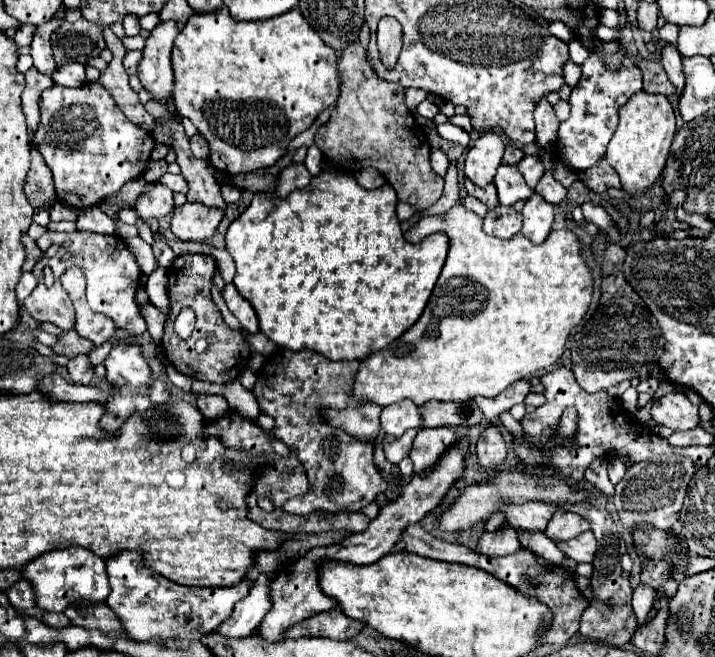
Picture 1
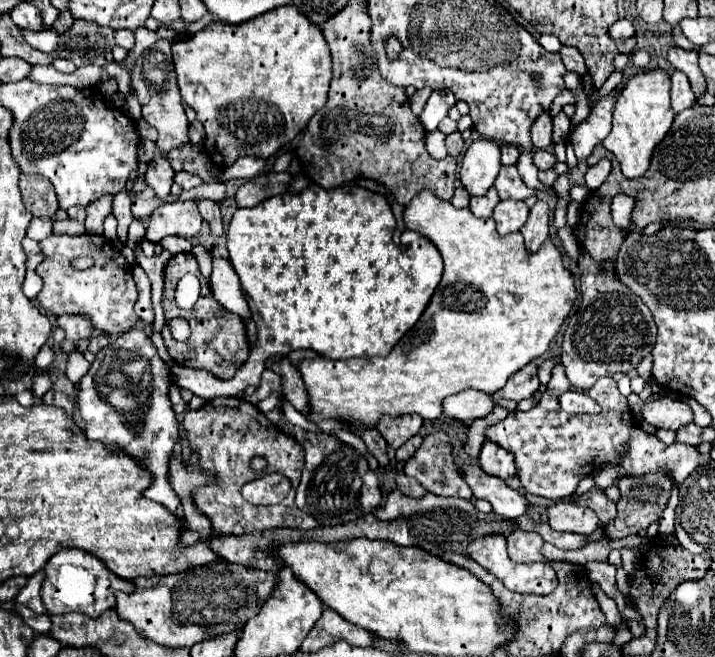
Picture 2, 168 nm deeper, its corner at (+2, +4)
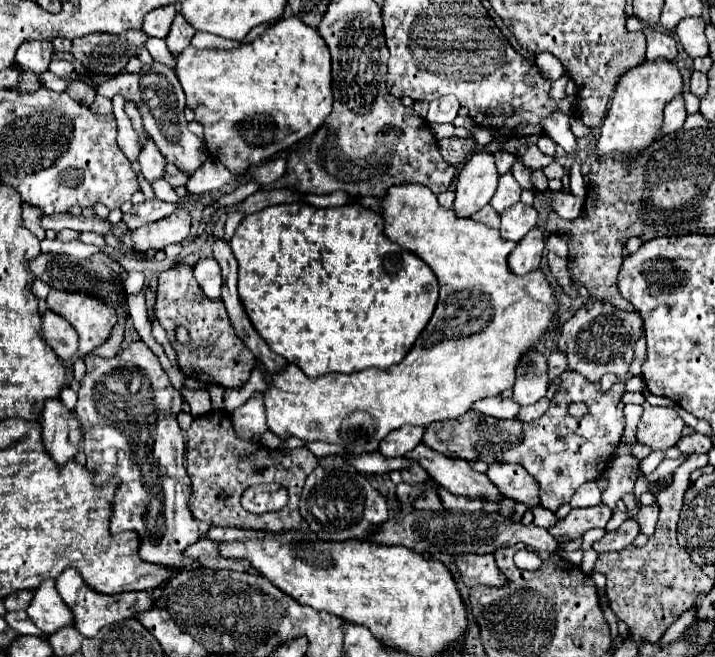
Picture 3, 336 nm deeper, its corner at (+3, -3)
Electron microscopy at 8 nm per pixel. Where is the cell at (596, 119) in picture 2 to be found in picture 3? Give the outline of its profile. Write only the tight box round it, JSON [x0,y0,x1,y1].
[570,162,588,198]

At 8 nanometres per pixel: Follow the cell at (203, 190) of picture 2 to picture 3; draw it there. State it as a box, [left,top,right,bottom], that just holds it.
[123,198,177,230]

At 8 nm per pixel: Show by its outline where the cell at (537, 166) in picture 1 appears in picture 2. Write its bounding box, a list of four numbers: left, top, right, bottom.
[534,151,556,171]

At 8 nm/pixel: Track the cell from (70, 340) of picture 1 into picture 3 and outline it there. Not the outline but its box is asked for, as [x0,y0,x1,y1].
[29,252,129,358]

